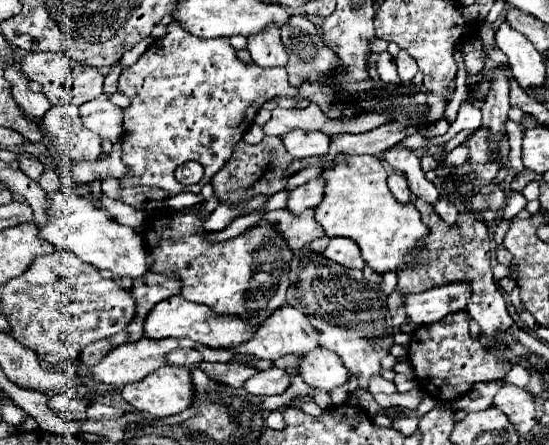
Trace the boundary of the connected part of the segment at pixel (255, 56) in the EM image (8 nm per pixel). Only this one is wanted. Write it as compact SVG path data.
M271 25L267 33L259 33L259 37L249 37L247 51L251 53L251 59L261 67L279 67L287 63L287 51L275 25Z

